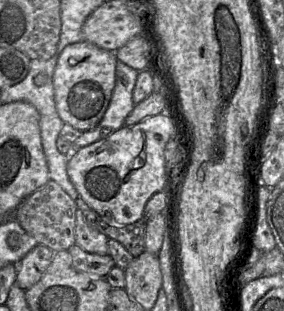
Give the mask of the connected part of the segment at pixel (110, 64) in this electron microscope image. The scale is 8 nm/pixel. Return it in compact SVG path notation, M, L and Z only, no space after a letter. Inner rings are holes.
M88 41L67 45L53 73L54 100L64 123L80 131L95 128L104 116L115 86L116 51L108 51Z

